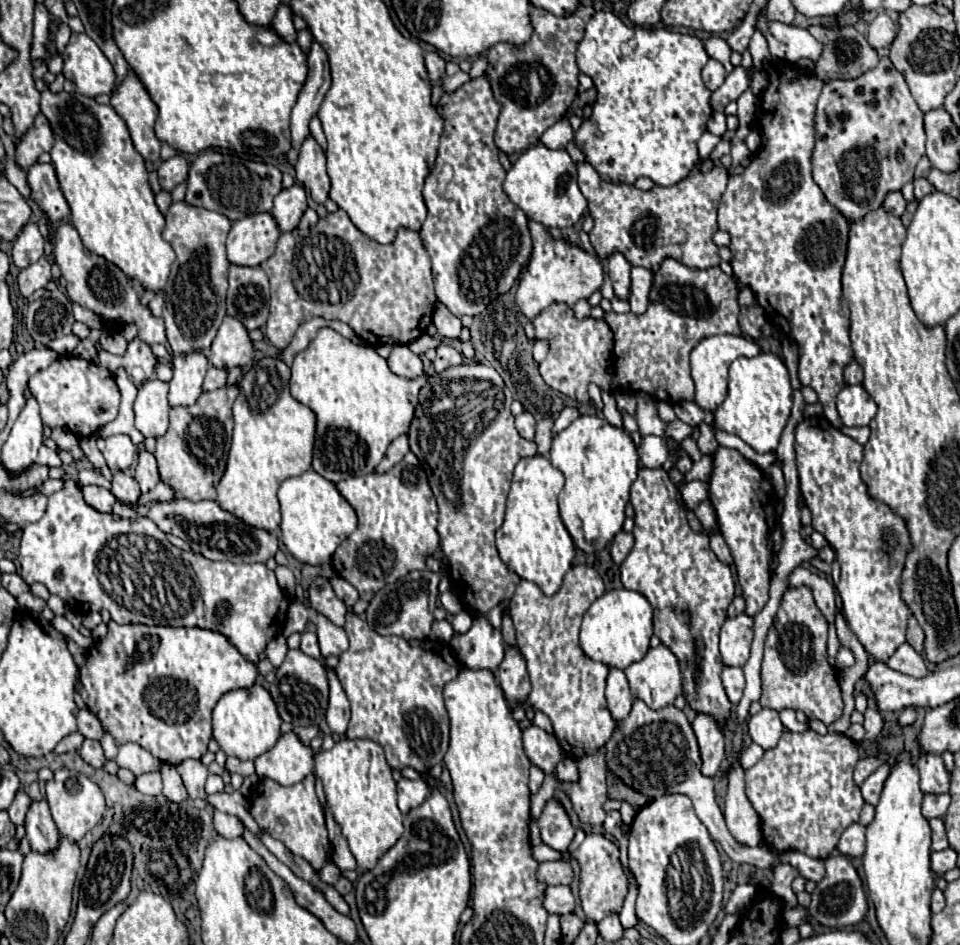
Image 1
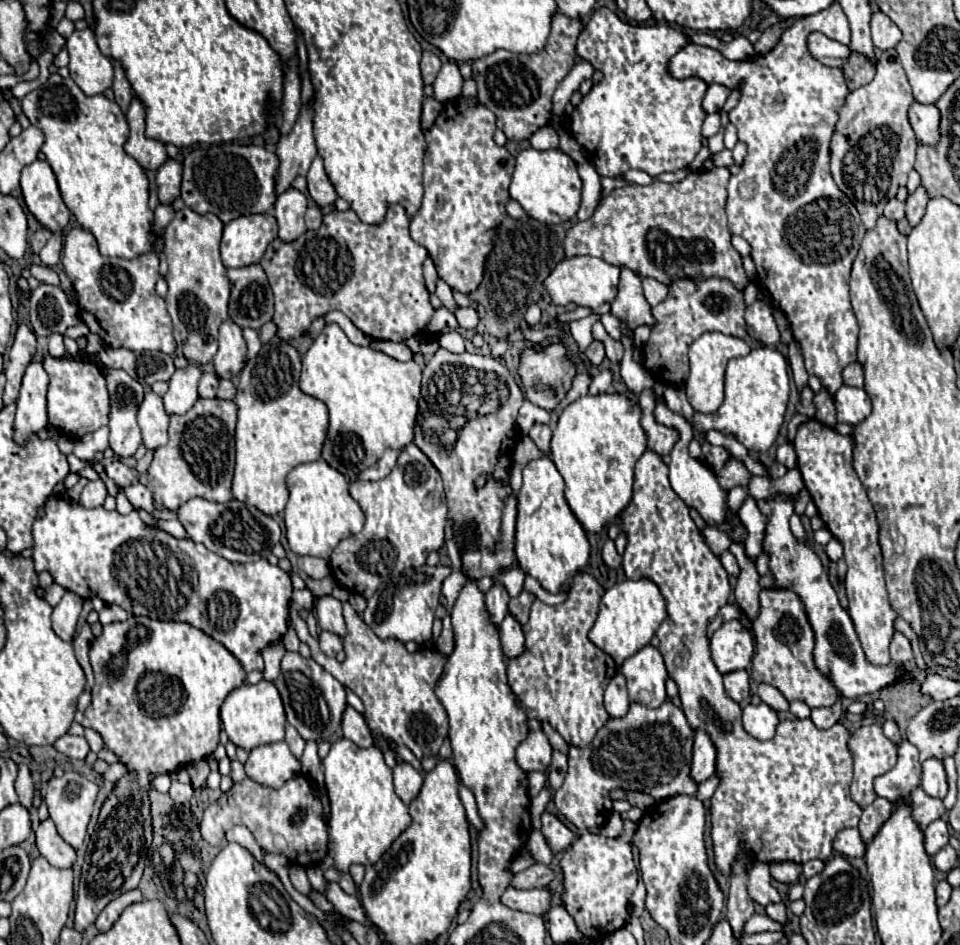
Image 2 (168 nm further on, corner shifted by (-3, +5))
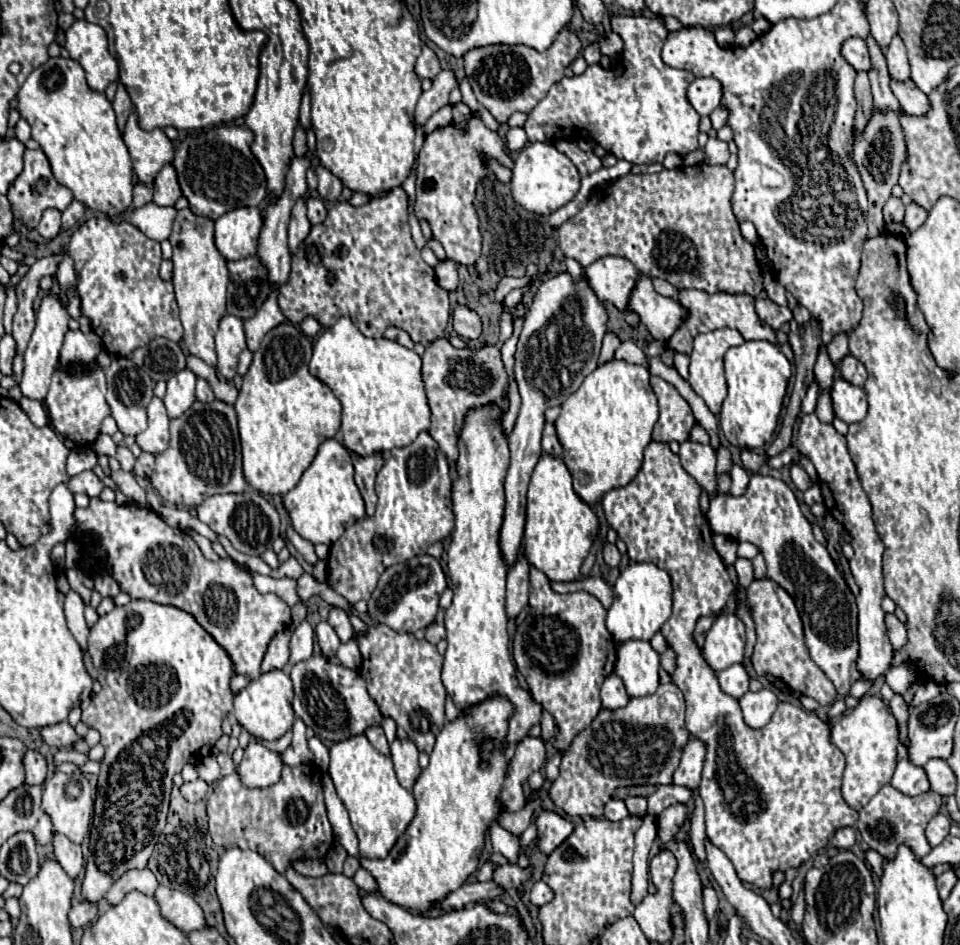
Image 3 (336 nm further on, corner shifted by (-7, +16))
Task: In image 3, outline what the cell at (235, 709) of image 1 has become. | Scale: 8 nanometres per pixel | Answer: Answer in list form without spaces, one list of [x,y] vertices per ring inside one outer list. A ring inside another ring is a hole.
[[[271,670],[261,674],[257,680],[249,682],[239,694],[235,694],[235,706],[233,714],[237,722],[251,734],[263,740],[277,740],[287,730],[291,730],[295,722],[293,714],[293,684],[285,670]]]

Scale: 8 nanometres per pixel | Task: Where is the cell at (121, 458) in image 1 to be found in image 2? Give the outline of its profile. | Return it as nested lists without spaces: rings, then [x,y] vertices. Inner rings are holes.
[[[107,369],[107,389],[111,395],[109,447],[119,457],[133,457],[141,445],[137,425],[137,403],[143,401],[143,387],[121,369]]]

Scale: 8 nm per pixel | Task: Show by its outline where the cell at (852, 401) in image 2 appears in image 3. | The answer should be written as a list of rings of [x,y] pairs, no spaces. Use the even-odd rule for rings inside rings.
[[[843,378],[833,382],[831,402],[833,402],[835,416],[839,420],[847,422],[847,424],[861,422],[867,414],[867,394],[865,394],[865,390],[849,384]]]

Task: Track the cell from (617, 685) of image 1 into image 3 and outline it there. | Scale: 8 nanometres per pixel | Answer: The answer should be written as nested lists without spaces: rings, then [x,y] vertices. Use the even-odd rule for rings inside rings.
[[[609,674],[601,686],[601,706],[607,710],[623,708],[629,702],[629,696],[625,692],[623,682],[617,674]]]

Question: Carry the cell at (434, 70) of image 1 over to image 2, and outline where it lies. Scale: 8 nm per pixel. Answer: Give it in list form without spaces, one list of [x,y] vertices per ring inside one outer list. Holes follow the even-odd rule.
[[[425,51],[423,53],[423,59],[421,59],[421,75],[423,75],[425,85],[429,85],[429,83],[435,81],[439,69],[441,69],[441,59],[435,53]]]

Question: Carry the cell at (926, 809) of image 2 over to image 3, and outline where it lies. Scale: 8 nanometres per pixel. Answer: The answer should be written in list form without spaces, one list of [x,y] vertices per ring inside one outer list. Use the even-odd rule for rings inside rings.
[[[887,784],[869,800],[869,804],[863,810],[859,810],[857,830],[863,836],[863,840],[869,844],[869,848],[877,850],[883,858],[893,856],[893,852],[897,852],[901,844],[909,844],[913,854],[921,860],[925,854],[931,852],[931,846],[925,838],[925,826],[939,812],[941,804],[943,798],[937,796],[935,792],[905,796],[899,790],[895,790],[891,784]]]

